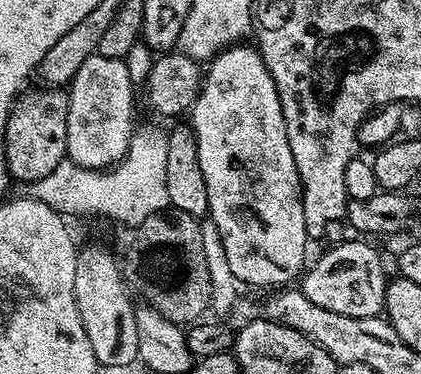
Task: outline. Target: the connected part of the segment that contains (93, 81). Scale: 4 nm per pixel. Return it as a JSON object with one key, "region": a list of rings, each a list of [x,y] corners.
{"region":[[[92,55],[83,61],[79,73],[75,73],[72,83],[67,87],[69,108],[67,109],[67,149],[65,154],[68,162],[86,167],[92,171],[108,169],[118,163],[125,155],[135,130],[133,124],[133,92],[135,86],[130,77],[124,59]]]}

